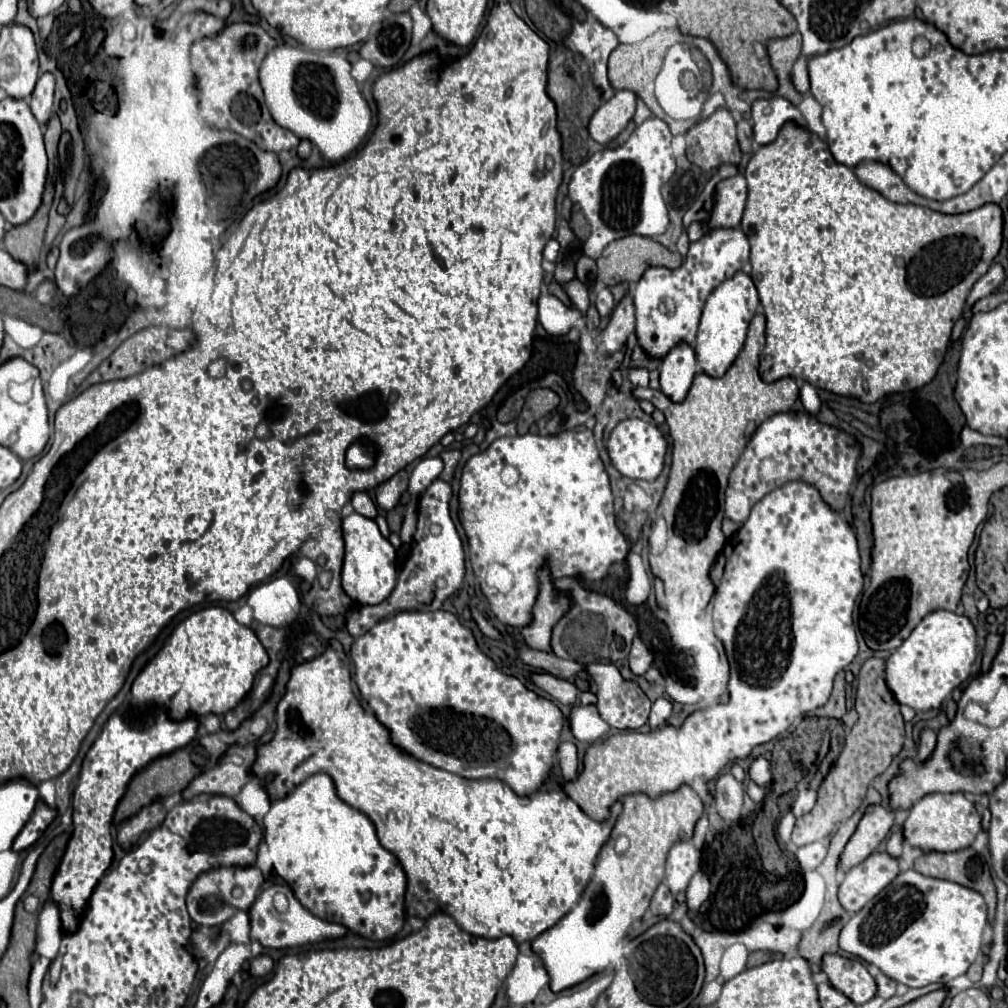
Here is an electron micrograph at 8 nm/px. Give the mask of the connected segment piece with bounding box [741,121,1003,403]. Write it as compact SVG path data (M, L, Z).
M793 121L785 123L781 127L777 139L769 145L763 145L751 157L749 165L745 168L744 176L747 182L748 197L741 229L751 243L751 267L753 267L751 277L759 291L761 303L765 307L765 317L767 317L767 343L761 353L761 365L759 365L762 382L772 383L777 379L780 380L781 377L801 377L815 387L827 389L837 395L851 395L865 403L873 403L889 393L913 391L913 389L927 385L935 377L939 365L943 363L943 355L947 353L955 319L959 319L963 311L959 311L959 303L955 303L955 299L951 299L951 291L947 291L947 295L923 295L923 291L919 291L919 283L911 283L911 275L915 275L915 271L919 271L919 259L923 259L923 251L927 251L927 247L979 247L979 255L975 255L975 267L971 267L971 275L967 275L967 283L955 283L955 287L959 287L959 291L971 291L975 281L987 273L987 269L991 267L993 259L997 257L997 253L1001 249L1001 243L1003 243L1003 211L1001 211L1001 207L995 203L989 203L989 205L983 205L969 213L943 215L943 213L937 213L933 209L919 207L919 205L891 203L877 191L859 183L853 169L839 165L833 159L833 155L829 153L827 143L819 135L815 135L807 127L801 127Z

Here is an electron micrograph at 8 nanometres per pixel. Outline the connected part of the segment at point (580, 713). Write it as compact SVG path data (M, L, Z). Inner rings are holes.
M579 705L573 707L569 715L569 729L575 739L585 743L595 743L609 731L609 725L601 719L595 705L587 705L587 707Z

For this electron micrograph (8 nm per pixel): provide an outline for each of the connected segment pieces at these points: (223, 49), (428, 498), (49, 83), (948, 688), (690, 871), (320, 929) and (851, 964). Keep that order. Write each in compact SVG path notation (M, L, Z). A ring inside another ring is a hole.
M231 23L215 37L195 41L191 47L191 61L201 91L201 117L217 129L235 131L245 139L255 141L261 149L279 153L297 147L299 137L293 131L279 127L263 101L257 73L271 47L275 47L275 39L271 39L261 25Z
M443 479L433 481L427 491L419 499L419 525L413 539L411 557L405 561L397 587L389 599L373 607L355 607L347 613L347 629L353 637L363 635L369 631L377 621L383 617L393 615L399 609L421 609L421 611L437 611L441 609L443 601L453 595L465 577L465 553L461 537L455 529L455 523L449 513L449 499L453 491L451 485Z
M43 73L37 81L37 87L33 95L29 97L29 107L35 115L35 119L41 125L47 125L51 119L51 107L53 107L53 87L55 87L55 77L51 73Z
M941 609L933 611L913 629L913 633L903 641L903 645L897 647L887 657L885 661L887 687L891 689L891 693L901 705L909 705L915 711L939 709L943 701L951 695L951 691L969 679L975 657L977 657L977 635L975 635L973 623L967 617L951 613L951 611L941 611Z
M691 839L675 843L667 857L667 885L673 895L685 891L691 877L701 869L701 853L695 849Z
M271 885L265 887L259 897L255 899L255 903L251 905L251 939L257 939L263 947L271 947L271 949L285 949L285 947L299 947L299 945L307 945L307 943L317 943L317 941L325 941L325 939L337 939L337 937L345 937L349 931L347 927L339 925L339 923L329 923L323 921L315 915L311 915L293 895L293 891L287 885ZM277 893L285 893L285 897L273 897ZM277 910L287 910L285 913L279 913Z
M825 955L821 961L821 971L825 971L829 983L845 997L849 997L855 1005L867 1003L877 993L875 979L869 975L867 967L859 959Z

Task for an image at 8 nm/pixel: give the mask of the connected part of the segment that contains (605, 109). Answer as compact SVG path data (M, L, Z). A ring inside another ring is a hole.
M617 91L591 117L589 123L591 137L601 145L615 139L633 119L635 105L637 105L637 95L633 91Z

